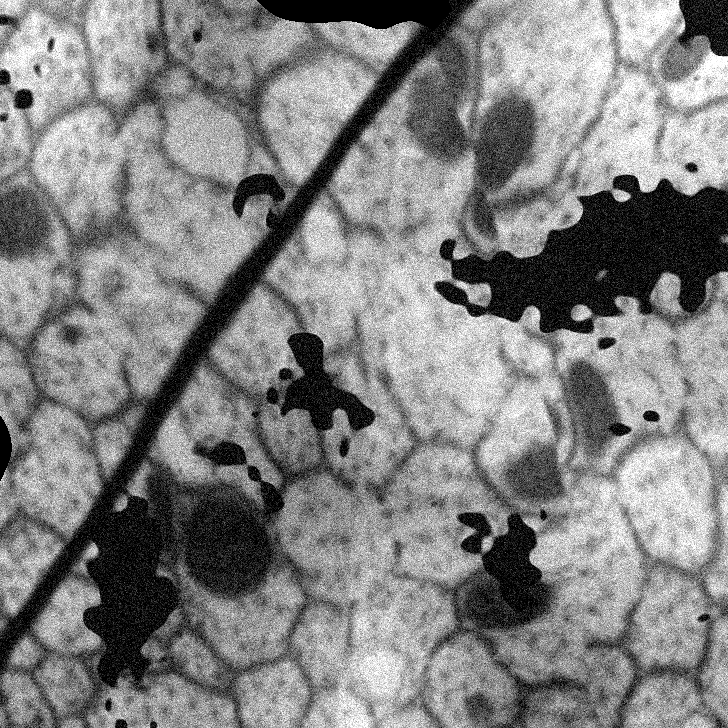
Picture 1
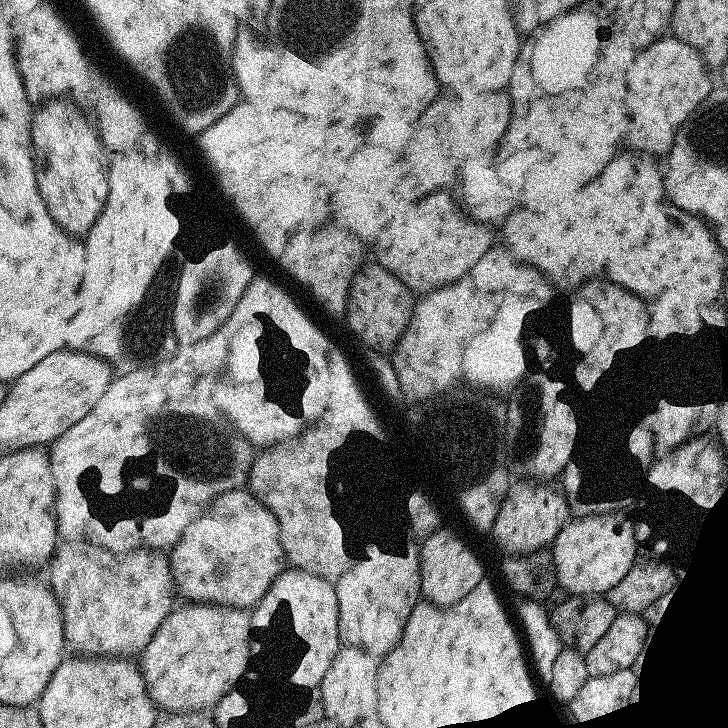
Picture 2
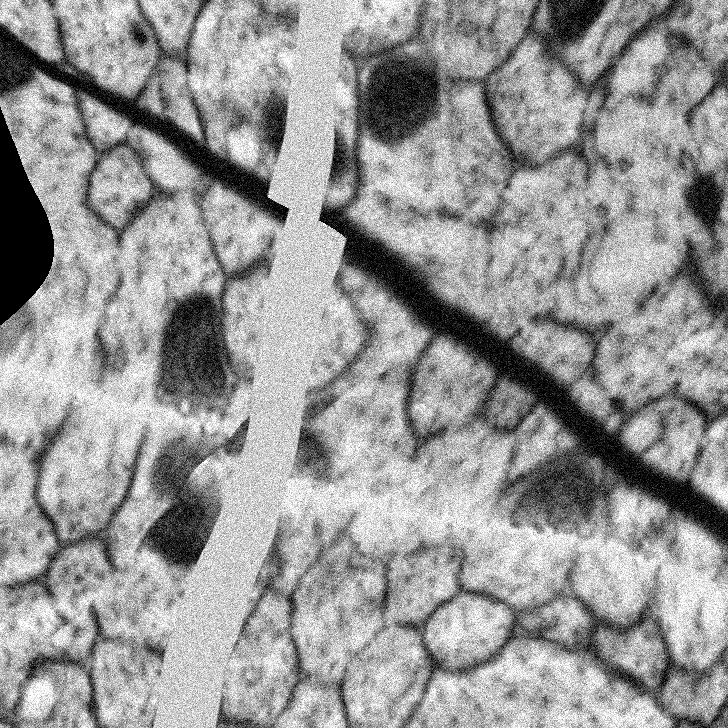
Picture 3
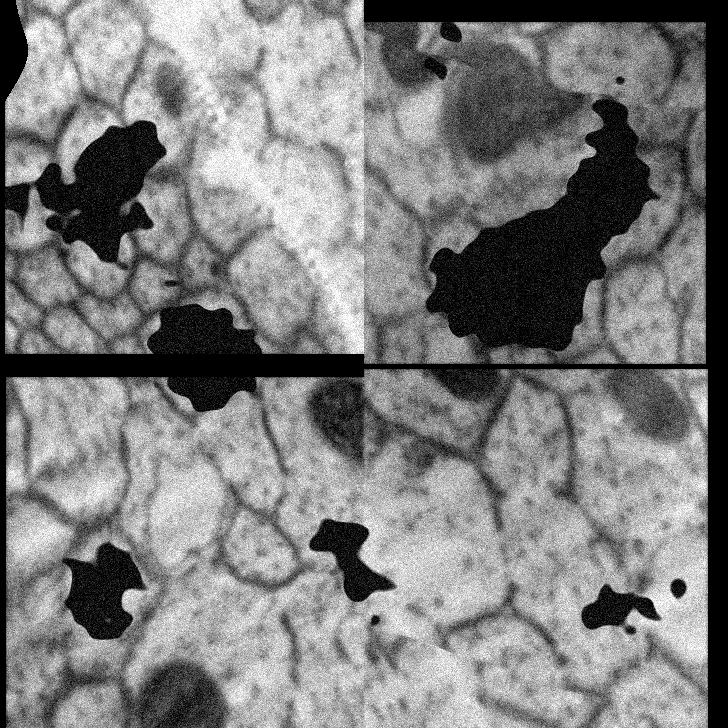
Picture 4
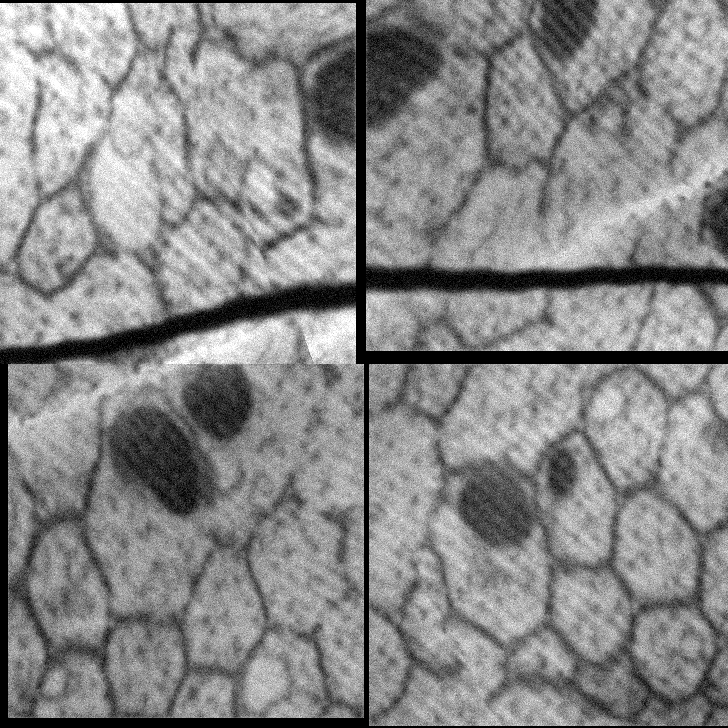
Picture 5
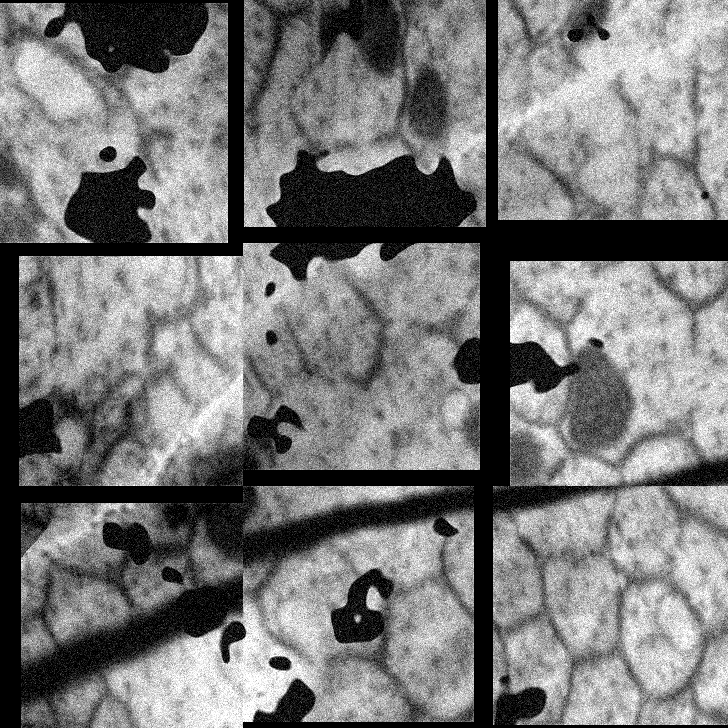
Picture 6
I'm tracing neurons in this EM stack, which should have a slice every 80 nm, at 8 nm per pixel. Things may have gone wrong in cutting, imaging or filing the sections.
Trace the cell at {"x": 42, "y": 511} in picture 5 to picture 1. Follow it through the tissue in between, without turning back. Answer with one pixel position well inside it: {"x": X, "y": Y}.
{"x": 669, "y": 485}

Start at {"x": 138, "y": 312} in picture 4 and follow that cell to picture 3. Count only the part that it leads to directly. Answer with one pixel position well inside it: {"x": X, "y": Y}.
{"x": 703, "y": 697}

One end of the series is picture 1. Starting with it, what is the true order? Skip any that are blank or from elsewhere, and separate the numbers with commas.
1, 2, 6, 3, 5, 4

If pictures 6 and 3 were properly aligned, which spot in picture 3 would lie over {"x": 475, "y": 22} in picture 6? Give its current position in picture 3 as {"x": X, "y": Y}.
{"x": 228, "y": 12}

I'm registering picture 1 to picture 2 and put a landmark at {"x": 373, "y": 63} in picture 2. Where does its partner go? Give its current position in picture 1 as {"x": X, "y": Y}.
{"x": 389, "y": 160}

